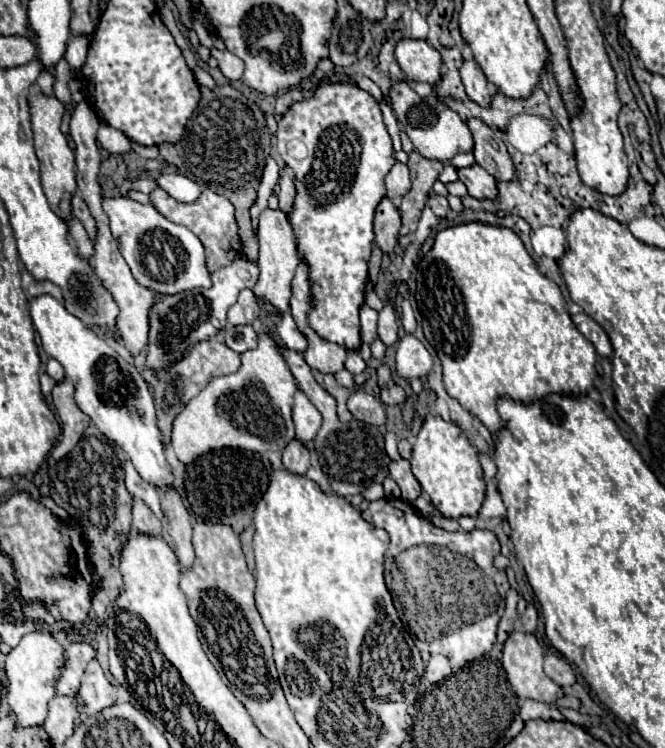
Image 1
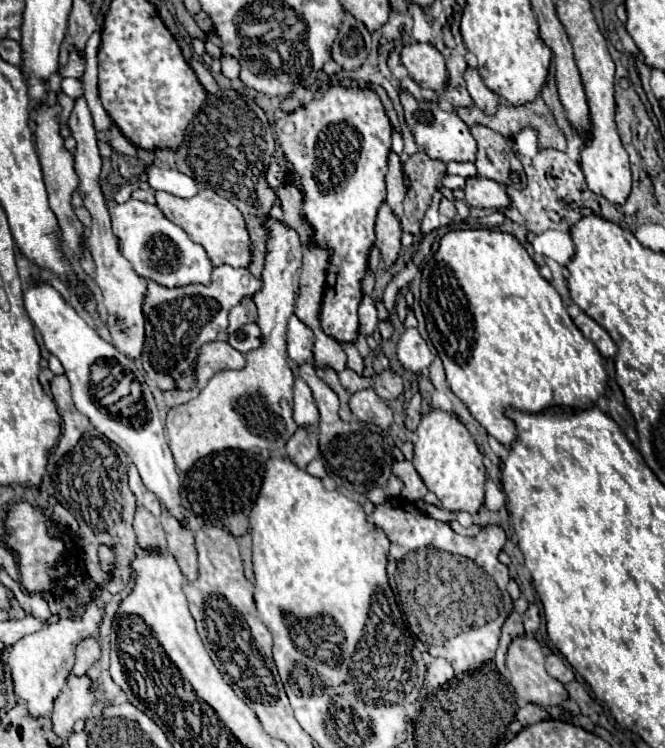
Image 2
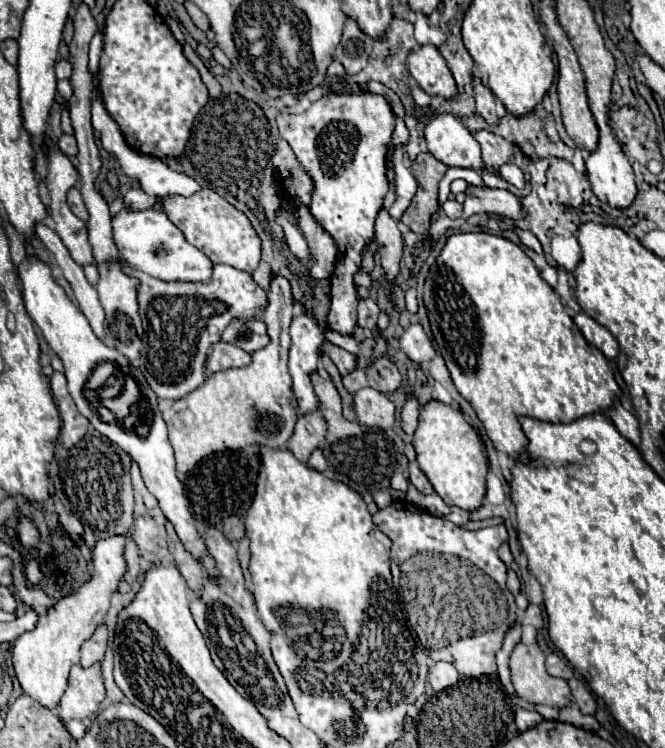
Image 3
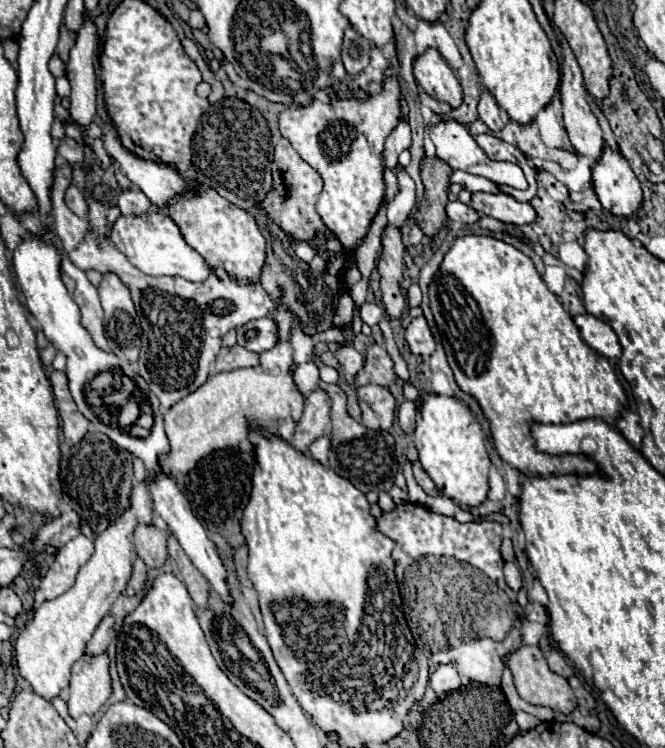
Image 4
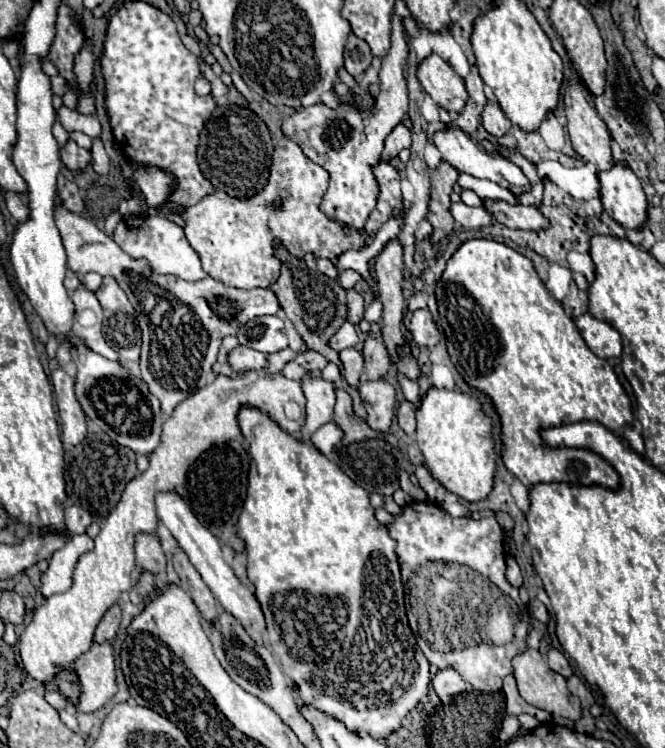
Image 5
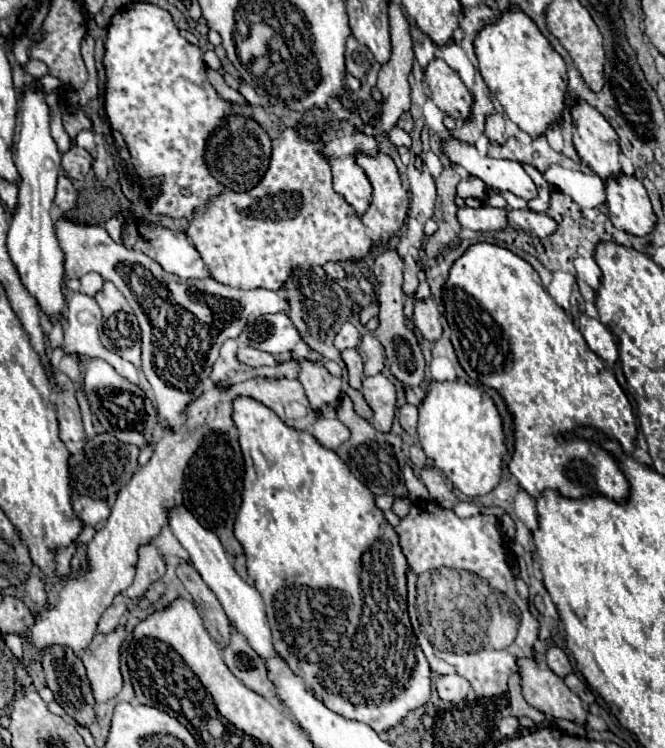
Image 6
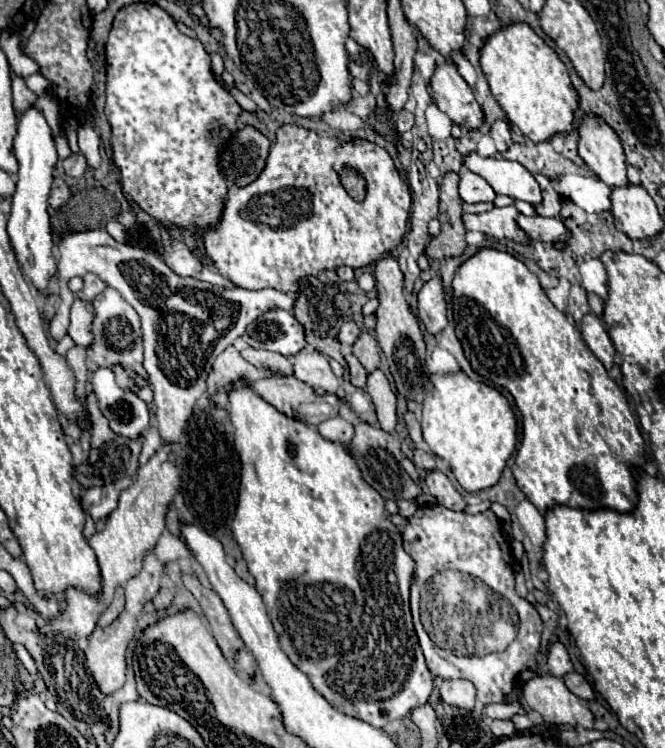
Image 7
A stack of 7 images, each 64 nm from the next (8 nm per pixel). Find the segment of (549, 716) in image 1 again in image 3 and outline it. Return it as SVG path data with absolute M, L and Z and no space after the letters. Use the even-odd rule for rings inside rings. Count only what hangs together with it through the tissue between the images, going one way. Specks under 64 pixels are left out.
M518 708L516 710L516 724L518 724L518 730L524 732L536 724L540 724L544 718L536 712L536 710L526 710L526 708Z

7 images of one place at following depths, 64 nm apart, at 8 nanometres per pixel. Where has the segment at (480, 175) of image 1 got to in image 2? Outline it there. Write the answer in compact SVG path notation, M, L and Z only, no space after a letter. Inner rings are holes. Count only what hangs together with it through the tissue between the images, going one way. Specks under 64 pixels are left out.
M468 176L466 178L466 202L476 208L506 208L508 196L504 192L504 186L496 184L494 180L488 180L486 176Z

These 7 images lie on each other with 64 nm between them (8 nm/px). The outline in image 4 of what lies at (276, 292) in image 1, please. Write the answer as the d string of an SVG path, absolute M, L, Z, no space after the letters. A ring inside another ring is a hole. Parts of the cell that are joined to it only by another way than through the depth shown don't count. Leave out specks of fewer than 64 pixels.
M276 306L268 318L276 324L278 342L272 350L260 352L260 364L254 368L238 368L232 372L218 372L210 376L196 392L178 400L164 412L164 428L170 440L170 454L162 460L166 472L188 474L196 462L214 450L236 448L248 440L250 432L264 438L280 438L290 442L294 436L296 422L304 410L304 398L296 392L290 376L292 346L290 346L290 324L294 314L286 306Z

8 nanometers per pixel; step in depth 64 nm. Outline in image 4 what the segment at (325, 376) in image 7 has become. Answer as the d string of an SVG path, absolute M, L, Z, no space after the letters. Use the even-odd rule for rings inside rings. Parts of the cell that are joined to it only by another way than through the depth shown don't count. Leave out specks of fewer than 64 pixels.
M314 390L312 396L308 396L308 400L306 400L304 414L302 414L300 422L296 424L296 432L290 442L298 452L308 454L310 444L330 430L328 410L330 410L328 396L324 396L324 392L320 392L320 390Z

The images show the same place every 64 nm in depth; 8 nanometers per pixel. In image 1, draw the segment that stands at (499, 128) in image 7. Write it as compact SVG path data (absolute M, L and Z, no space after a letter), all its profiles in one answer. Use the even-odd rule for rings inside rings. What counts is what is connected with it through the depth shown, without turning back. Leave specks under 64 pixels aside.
M464 60L462 68L460 68L460 78L462 78L462 84L464 84L470 100L474 100L480 106L490 104L492 92L488 88L488 80L474 60Z

